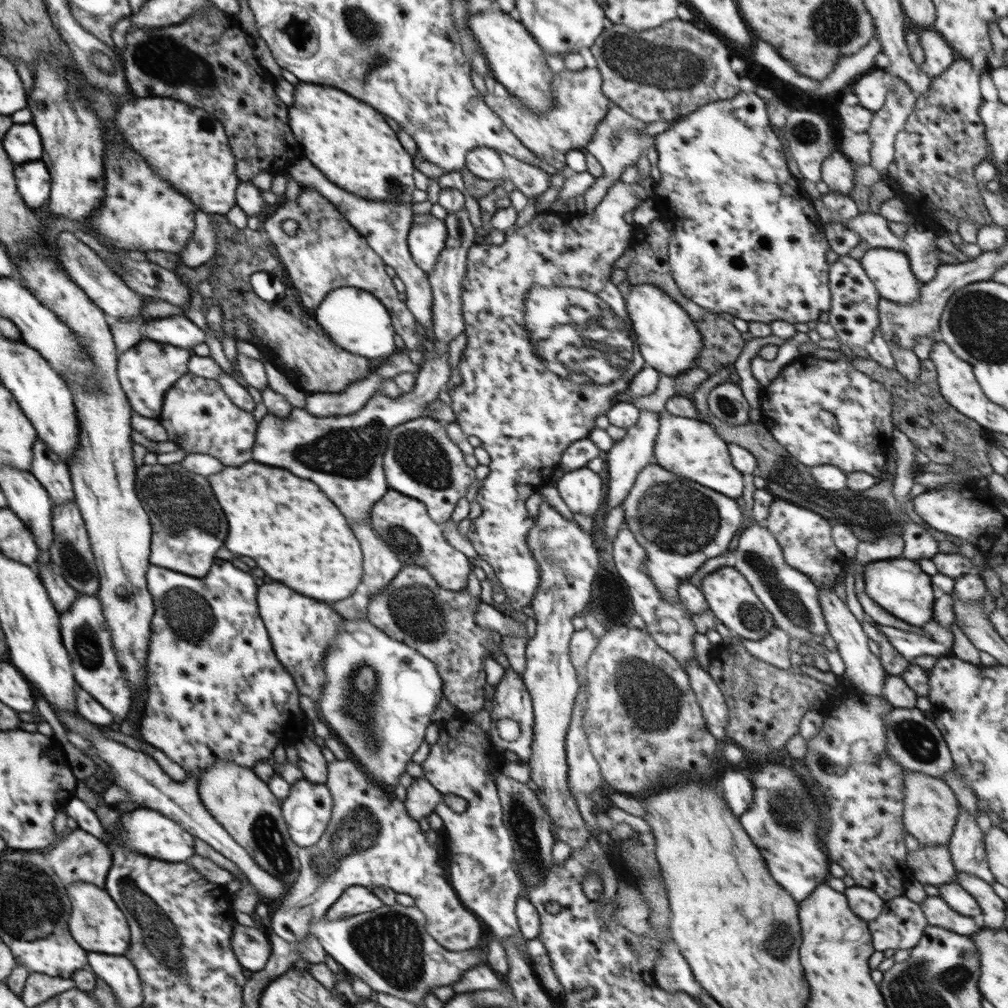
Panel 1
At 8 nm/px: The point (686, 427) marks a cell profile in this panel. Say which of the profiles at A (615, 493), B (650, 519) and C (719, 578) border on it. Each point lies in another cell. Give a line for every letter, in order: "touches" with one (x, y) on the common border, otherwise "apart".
A: touches (656, 437)
B: touches (693, 480)
C: apart

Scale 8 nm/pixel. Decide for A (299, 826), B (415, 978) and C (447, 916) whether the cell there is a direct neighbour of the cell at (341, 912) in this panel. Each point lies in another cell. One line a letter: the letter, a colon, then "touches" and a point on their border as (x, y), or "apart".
A: apart
B: touches (352, 915)
C: touches (343, 892)

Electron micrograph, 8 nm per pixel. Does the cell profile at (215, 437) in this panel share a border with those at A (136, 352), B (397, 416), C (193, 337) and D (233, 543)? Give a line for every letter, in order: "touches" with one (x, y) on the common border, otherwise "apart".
A: touches (165, 393)
B: touches (253, 442)
C: apart
D: touches (238, 465)

